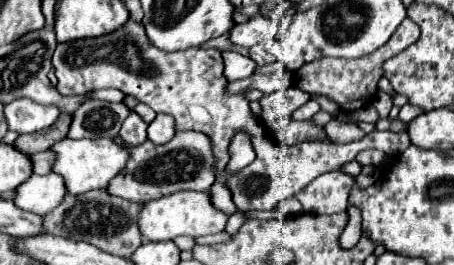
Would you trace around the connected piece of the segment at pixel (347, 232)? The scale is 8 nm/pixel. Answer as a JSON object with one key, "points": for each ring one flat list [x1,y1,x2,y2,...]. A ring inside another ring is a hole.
{"points":[[348,205,347,212,349,214,349,222,340,236,340,246,344,249,354,247,361,236,362,217,360,210,354,205],[347,245,349,247,347,248]]}

